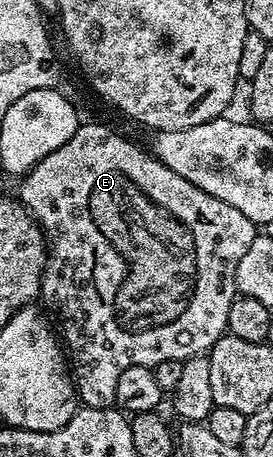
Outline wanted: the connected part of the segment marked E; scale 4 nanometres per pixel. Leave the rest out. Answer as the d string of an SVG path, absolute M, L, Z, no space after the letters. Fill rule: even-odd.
M87 123L80 124L78 131L73 135L73 139L61 143L61 147L57 147L57 151L45 155L28 173L22 174L20 181L23 182L19 185L19 193L17 192L18 200L23 202L23 206L38 221L44 237L47 238L49 256L43 272L41 301L46 312L57 322L62 344L69 354L69 369L73 374L75 392L78 400L86 408L111 409L117 395L117 379L121 379L121 371L126 371L128 367L134 365L154 367L166 360L184 362L189 357L206 354L213 347L213 343L217 343L217 339L227 333L229 307L237 296L235 268L237 263L241 263L241 255L245 255L245 251L249 251L249 247L257 235L255 222L245 219L245 215L241 215L241 211L237 211L237 207L229 207L229 203L221 203L221 199L213 199L213 195L201 191L201 187L193 187L193 183L181 179L181 175L169 171L169 167L165 167L160 161L156 161L146 148L138 149L133 142L126 141L121 134L110 133L103 125L87 125ZM85 201L87 201L89 221L93 223L97 233L109 245L119 247L129 257L127 261L95 261L95 269L93 269L93 261L87 261L87 263L81 261L81 249L77 249L77 235L73 231L77 227L81 227L81 223L85 221L83 219L85 217Z

